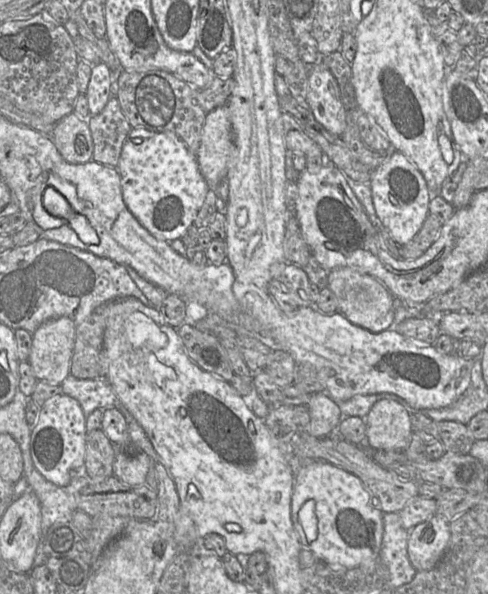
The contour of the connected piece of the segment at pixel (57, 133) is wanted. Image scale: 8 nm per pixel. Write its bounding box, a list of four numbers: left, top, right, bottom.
[50,113,93,164]

